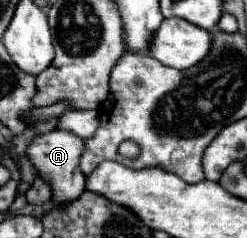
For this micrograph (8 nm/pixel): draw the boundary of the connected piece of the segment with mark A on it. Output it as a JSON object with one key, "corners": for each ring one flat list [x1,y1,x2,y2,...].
{"corners":[[55,130,55,132,49,132,49,134,41,134,27,148,27,154,29,154,31,162,35,164,35,168,51,184,53,198,55,198,57,204,65,204,69,200,75,200,85,188,85,174,79,168,79,160,81,160,83,150,85,150,85,142,77,134,65,132,65,130]]}

